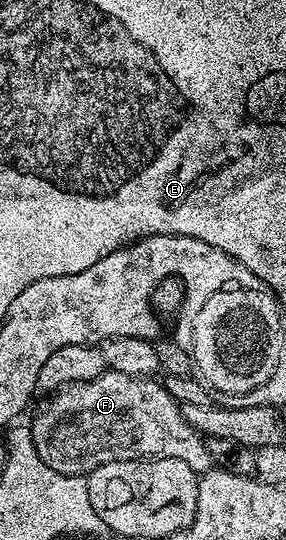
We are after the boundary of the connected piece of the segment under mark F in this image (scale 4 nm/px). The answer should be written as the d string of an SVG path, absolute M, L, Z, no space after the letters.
M109 369L90 381L76 381L58 389L41 405L41 410L31 420L35 451L39 451L39 459L47 463L53 471L63 475L88 475L95 467L103 467L103 463L116 461L154 461L155 459L183 459L187 467L197 474L207 473L214 468L213 456L207 451L205 437L187 423L181 414L181 405L153 377L136 377L123 375L119 371Z

